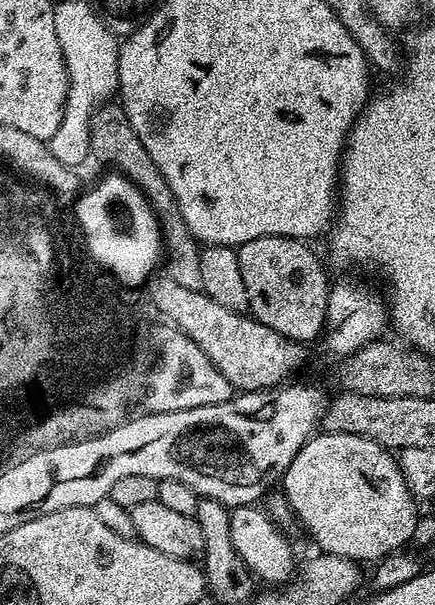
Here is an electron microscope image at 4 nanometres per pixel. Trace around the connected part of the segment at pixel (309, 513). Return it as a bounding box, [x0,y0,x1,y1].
[283,431,419,562]

